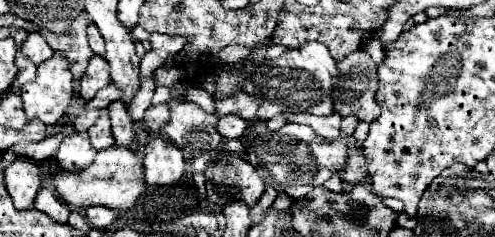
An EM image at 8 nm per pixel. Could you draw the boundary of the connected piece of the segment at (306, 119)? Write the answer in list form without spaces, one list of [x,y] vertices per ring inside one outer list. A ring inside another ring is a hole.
[[[287,114],[289,122],[297,122],[297,124],[307,124],[311,126],[319,136],[329,138],[329,140],[337,140],[341,136],[339,132],[339,122],[341,116],[339,114],[331,114],[331,116],[315,116],[315,114]]]

